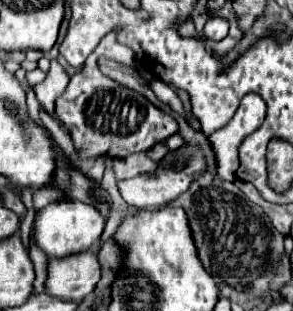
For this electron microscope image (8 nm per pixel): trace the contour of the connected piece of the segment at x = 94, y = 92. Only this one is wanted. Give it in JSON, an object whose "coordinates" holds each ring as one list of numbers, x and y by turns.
{"coordinates":[[87,59,85,67,69,79,69,85,55,101,55,117,71,135,75,153,81,161,91,161,101,155,129,155,151,149,153,143,165,141,177,131,177,121,159,111,141,93,119,85,105,77,97,63]]}

